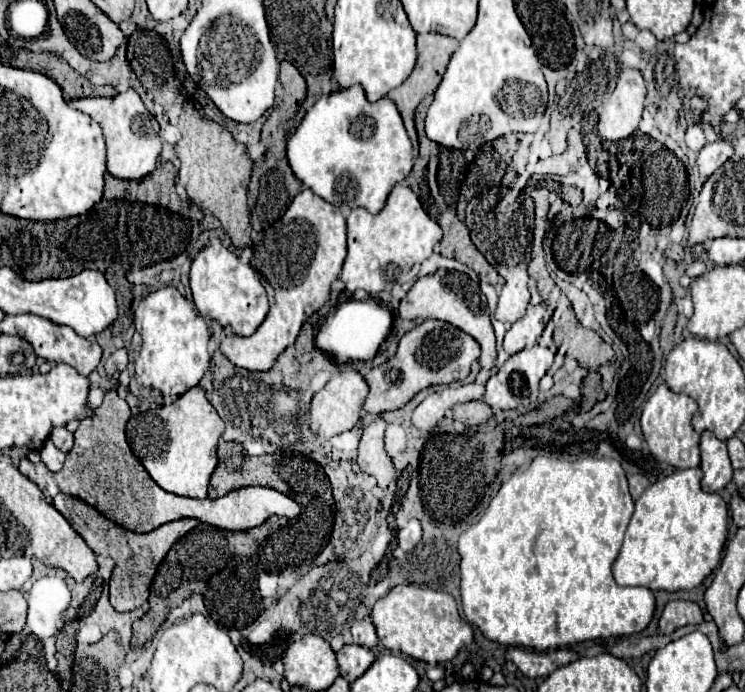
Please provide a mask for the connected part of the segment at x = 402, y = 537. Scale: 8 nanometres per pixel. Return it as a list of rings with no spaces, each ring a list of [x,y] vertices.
[[[410,519],[408,525],[397,532],[397,545],[406,552],[412,551],[422,538],[422,526],[417,519]]]

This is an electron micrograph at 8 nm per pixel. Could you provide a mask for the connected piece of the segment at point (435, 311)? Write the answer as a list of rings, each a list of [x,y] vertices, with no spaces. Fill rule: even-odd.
[[[462,267],[462,273],[440,269],[434,275],[420,277],[412,285],[412,289],[406,293],[406,297],[400,301],[400,307],[398,307],[400,319],[404,319],[404,321],[438,319],[438,321],[446,321],[446,323],[462,329],[464,333],[470,333],[470,337],[474,337],[482,349],[478,361],[480,361],[482,369],[488,369],[488,371],[494,367],[494,361],[498,363],[498,359],[500,359],[502,337],[506,333],[506,325],[498,323],[494,319],[494,305],[490,305],[490,311],[492,311],[494,329],[490,325],[490,315],[486,309],[486,297],[482,295],[482,291],[478,287],[478,275],[468,267]],[[494,333],[496,333],[496,339],[494,339]],[[496,345],[498,345],[498,359],[496,359]]]

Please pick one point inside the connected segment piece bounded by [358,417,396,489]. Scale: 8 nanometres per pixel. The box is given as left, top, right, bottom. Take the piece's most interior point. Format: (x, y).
(372, 458)

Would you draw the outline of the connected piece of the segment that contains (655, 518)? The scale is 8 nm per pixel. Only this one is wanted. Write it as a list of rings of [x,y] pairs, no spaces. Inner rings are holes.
[[[698,467],[682,469],[650,485],[636,499],[636,509],[626,529],[622,549],[612,565],[614,581],[620,587],[648,587],[650,591],[688,591],[698,587],[720,565],[728,537],[728,507],[718,493],[704,493],[700,489],[700,479],[702,471]]]

